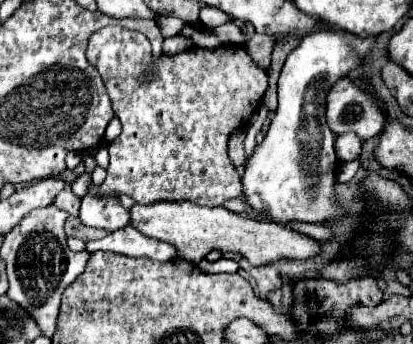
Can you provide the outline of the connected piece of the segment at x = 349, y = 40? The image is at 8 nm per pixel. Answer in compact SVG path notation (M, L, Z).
M324 26L304 34L288 54L278 80L278 110L264 142L256 146L242 174L244 196L256 212L266 212L280 222L300 220L312 224L344 214L334 200L338 158L334 154L336 138L326 124L326 96L336 80L364 64L374 44L376 36L362 40L342 28Z

